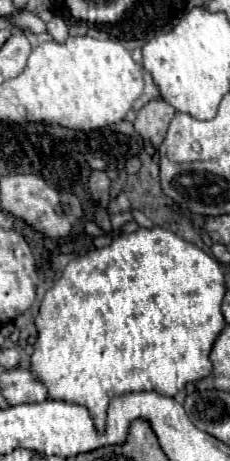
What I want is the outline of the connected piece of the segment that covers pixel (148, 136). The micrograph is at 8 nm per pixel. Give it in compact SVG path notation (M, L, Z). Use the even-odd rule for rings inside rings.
M163 98L151 100L137 112L135 130L143 136L143 140L149 140L157 148L163 142L167 126L173 116L175 116L175 108L169 106Z

